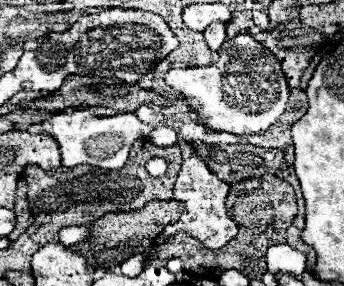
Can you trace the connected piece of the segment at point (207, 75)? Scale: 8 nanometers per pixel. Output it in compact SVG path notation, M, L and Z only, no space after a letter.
M236 35L234 39L228 39L222 49L218 51L218 61L210 67L182 67L182 69L170 69L166 73L166 83L180 91L188 101L190 107L198 113L198 117L204 121L206 127L214 131L226 131L234 135L262 135L286 109L288 103L288 83L282 73L280 61L272 55L270 49L260 45L252 35Z

